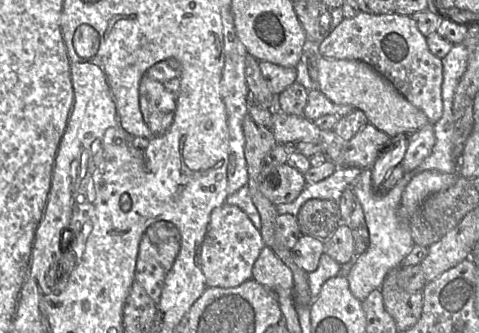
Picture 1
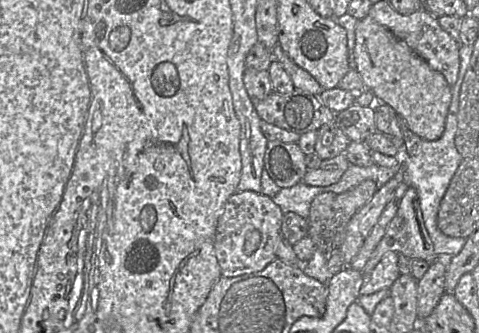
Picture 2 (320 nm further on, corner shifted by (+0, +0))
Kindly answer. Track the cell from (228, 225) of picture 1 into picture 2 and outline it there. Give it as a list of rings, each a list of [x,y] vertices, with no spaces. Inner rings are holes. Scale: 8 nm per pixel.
[[[236,191],[226,202],[219,217],[216,236],[215,254],[223,277],[236,277],[263,270],[276,259],[276,249],[281,236],[281,224],[284,213],[274,203],[273,198],[253,191]],[[254,230],[261,233],[258,249],[246,254],[247,236]]]

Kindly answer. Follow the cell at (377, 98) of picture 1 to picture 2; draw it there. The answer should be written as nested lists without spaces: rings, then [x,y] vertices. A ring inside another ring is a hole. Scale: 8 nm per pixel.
[[[370,16],[359,20],[355,29],[353,68],[361,76],[365,88],[373,92],[377,103],[391,106],[421,140],[435,141],[443,135],[452,87],[443,74],[432,69],[404,41]]]

